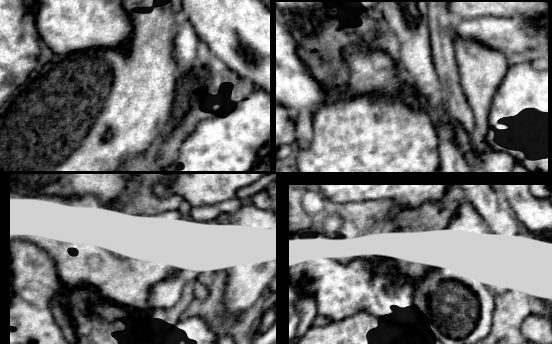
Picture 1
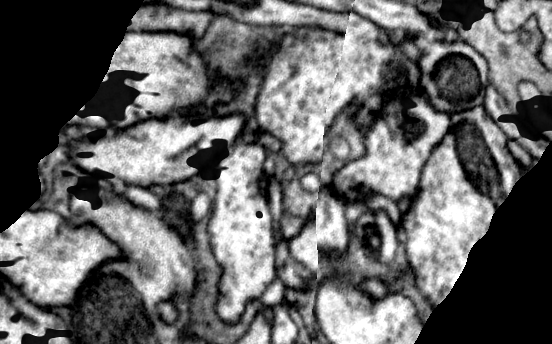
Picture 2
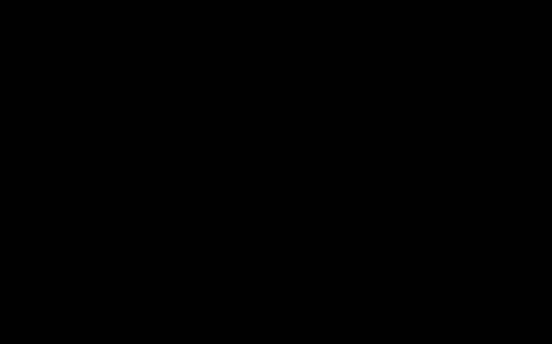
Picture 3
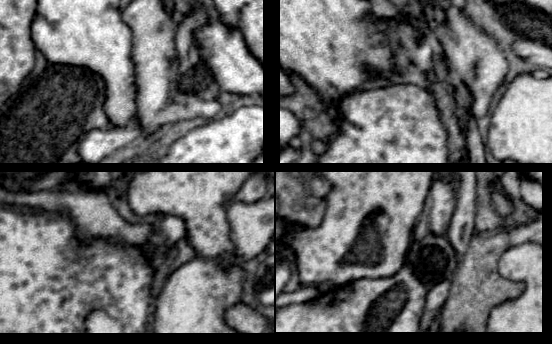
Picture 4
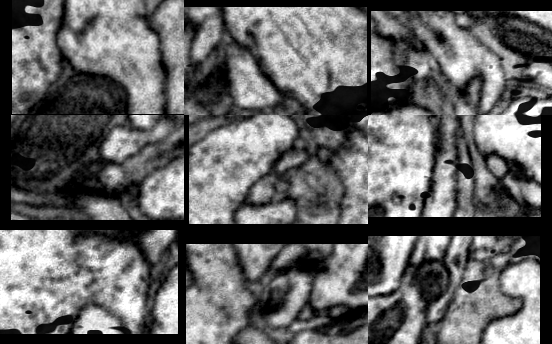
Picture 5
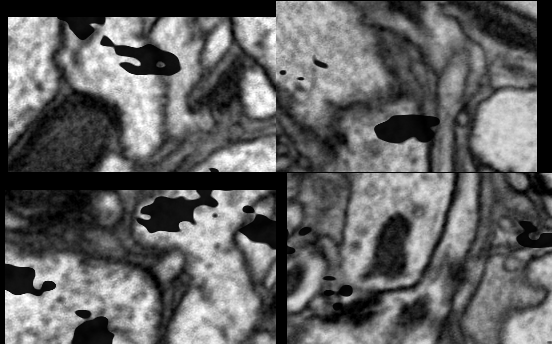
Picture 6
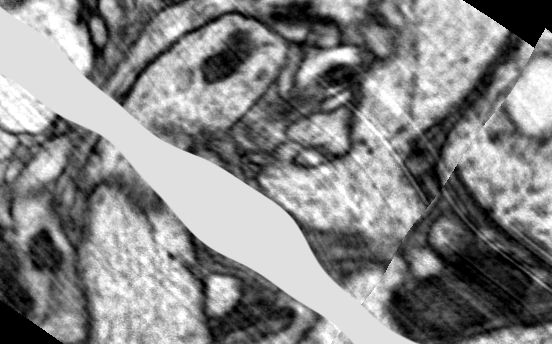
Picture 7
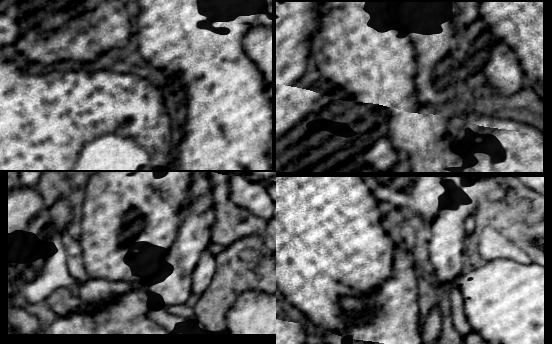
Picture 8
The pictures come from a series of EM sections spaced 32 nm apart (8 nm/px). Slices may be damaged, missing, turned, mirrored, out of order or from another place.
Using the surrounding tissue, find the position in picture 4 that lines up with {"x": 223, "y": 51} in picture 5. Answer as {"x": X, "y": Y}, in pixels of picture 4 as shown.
{"x": 210, "y": 35}

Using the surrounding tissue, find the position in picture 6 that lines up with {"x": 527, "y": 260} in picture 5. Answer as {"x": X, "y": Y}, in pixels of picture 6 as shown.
{"x": 551, "y": 254}

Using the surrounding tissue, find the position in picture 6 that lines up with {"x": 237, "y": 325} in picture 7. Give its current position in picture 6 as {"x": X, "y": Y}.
{"x": 229, "y": 73}

